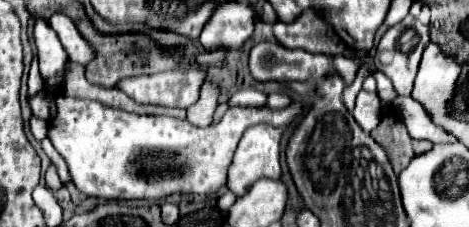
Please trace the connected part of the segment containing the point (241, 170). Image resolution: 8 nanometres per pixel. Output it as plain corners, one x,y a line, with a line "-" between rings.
253,125
245,131
245,135
239,141
239,147
235,151
235,157
229,165
229,171
227,171
227,189
229,191
233,191
239,197
261,177
279,179
279,175
281,175
281,165
279,165
281,133
283,133
283,129
275,129
271,125

